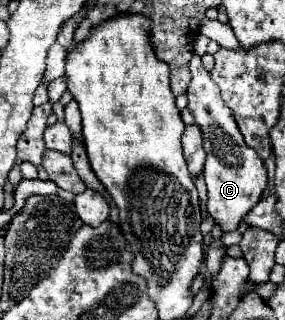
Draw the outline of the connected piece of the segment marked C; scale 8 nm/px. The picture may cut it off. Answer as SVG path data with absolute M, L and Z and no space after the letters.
M198 53L190 59L190 73L192 83L188 87L188 107L194 113L196 125L202 129L204 149L208 151L202 171L208 187L208 213L224 233L234 231L242 223L244 215L260 201L262 191L266 189L266 167L256 151L244 143L232 111L224 105L224 101L220 101L220 91L210 79L210 73L202 67Z

